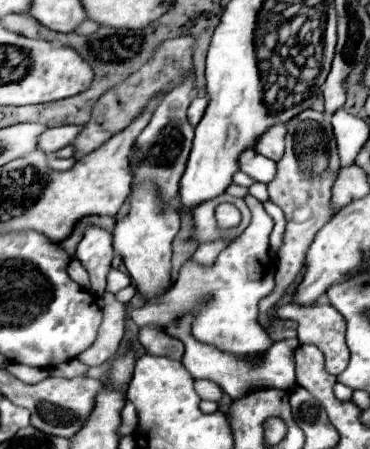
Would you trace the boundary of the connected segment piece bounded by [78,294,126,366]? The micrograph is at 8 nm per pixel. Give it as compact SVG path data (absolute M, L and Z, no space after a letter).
M104 294L100 296L100 308L104 312L104 320L98 338L84 354L78 356L86 366L98 366L106 362L108 356L118 350L124 336L124 304L120 304L112 294Z

